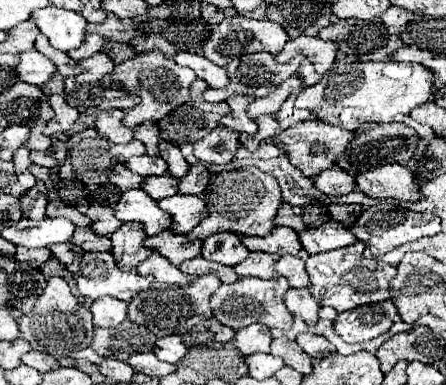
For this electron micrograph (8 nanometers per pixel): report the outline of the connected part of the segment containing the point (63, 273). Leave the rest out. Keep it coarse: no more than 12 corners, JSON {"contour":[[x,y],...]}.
{"contour":[[57,258],[39,266],[43,276],[65,278],[71,292],[77,292],[73,274]]}

